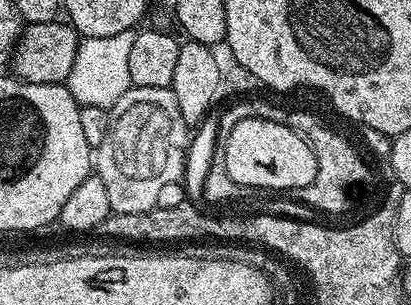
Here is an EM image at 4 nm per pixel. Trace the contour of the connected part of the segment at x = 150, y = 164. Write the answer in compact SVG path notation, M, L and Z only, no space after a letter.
M133 86L110 107L106 140L95 147L94 174L106 184L113 214L146 213L157 207L163 185L180 182L190 139L190 123L178 110L178 100L167 86Z

